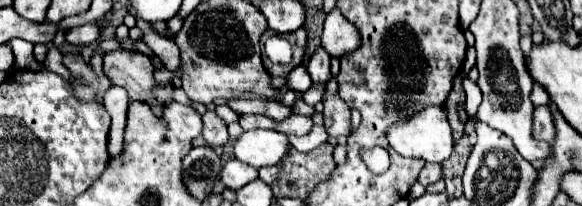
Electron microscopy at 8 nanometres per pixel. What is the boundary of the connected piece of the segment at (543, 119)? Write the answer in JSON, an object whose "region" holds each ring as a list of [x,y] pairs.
{"region":[[[540,106],[534,110],[534,136],[536,140],[544,140],[544,142],[552,142],[556,136],[552,114],[550,114],[550,108],[546,106]]]}

